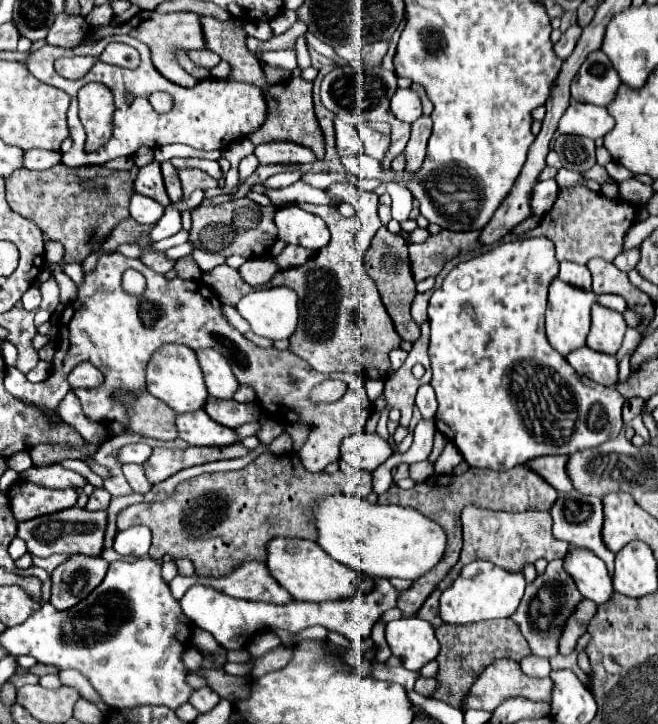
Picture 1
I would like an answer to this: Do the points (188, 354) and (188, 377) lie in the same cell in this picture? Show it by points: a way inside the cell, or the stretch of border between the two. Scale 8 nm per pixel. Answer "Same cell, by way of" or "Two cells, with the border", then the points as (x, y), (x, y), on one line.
Same cell, by way of (189, 366)

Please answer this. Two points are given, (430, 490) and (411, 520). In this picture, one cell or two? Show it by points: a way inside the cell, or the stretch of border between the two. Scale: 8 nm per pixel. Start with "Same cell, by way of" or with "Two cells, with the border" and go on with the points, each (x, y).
Two cells, with the border (378, 503), (415, 508), (420, 514), (427, 516), (430, 520), (435, 520), (436, 524), (439, 524), (444, 529), (447, 539)

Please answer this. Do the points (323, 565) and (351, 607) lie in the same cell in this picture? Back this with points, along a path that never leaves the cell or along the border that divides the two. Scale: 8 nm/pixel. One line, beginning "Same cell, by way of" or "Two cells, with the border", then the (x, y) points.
Two cells, with the border (293, 599), (306, 602), (340, 601), (351, 598), (357, 593), (370, 591), (373, 588)

